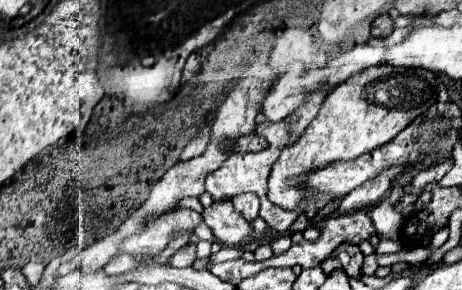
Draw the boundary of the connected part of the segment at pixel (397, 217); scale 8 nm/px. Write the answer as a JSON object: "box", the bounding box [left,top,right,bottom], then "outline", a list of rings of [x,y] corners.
{"box":[371,185,403,241],"outline":[[[397,185],[391,189],[391,193],[387,197],[383,197],[373,209],[371,209],[371,219],[373,225],[377,229],[377,235],[381,239],[393,239],[393,241],[401,241],[401,223],[403,223],[403,215],[399,211],[393,211],[393,203],[397,203],[397,199],[401,199],[401,187]]]}

